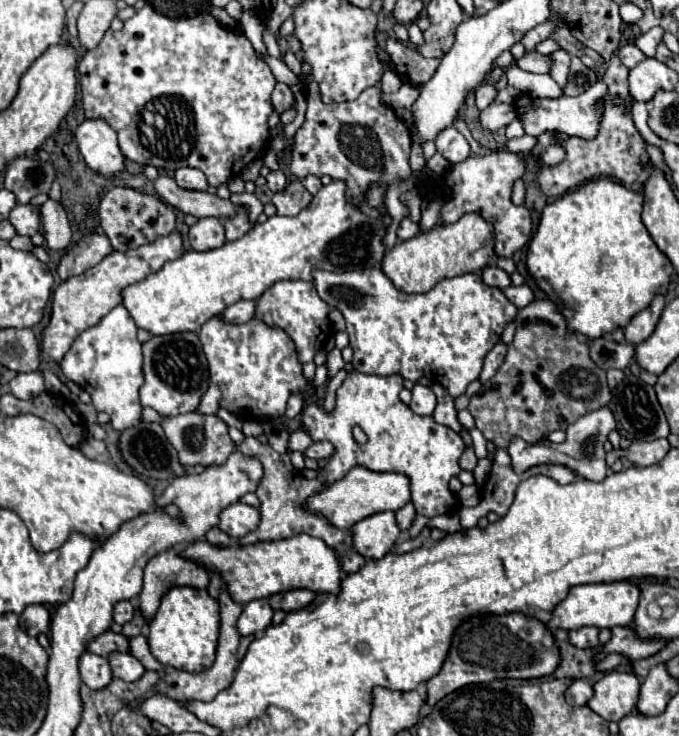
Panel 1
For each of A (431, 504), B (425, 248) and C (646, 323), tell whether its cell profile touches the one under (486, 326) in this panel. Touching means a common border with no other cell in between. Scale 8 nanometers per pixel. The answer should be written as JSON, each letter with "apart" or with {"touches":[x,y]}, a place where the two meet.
{"A":{"touches":[379,375]},"B":{"touches":[423,291]},"C":"apart"}

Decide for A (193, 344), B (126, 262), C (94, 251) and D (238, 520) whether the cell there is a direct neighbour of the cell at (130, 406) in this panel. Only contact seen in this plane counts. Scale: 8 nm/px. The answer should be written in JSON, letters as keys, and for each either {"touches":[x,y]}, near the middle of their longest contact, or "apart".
{"A":{"touches":[142,376]},"B":{"touches":[86,329]},"C":"apart","D":"apart"}

